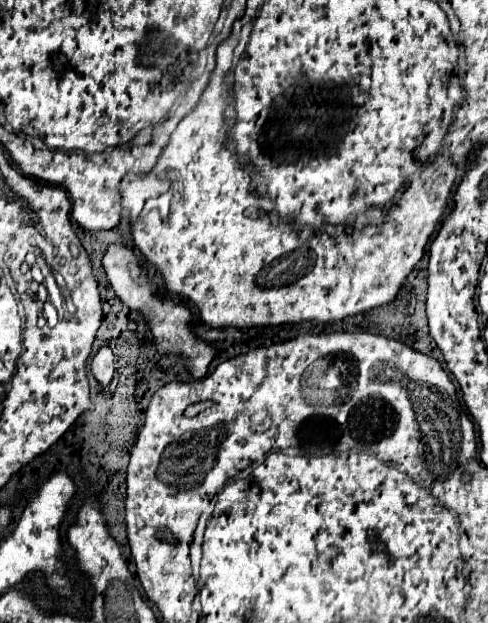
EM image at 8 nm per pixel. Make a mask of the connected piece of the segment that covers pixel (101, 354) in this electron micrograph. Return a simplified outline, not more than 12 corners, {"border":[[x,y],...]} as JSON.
{"border":[[108,344],[92,358],[92,374],[100,384],[114,376],[114,356]]}

